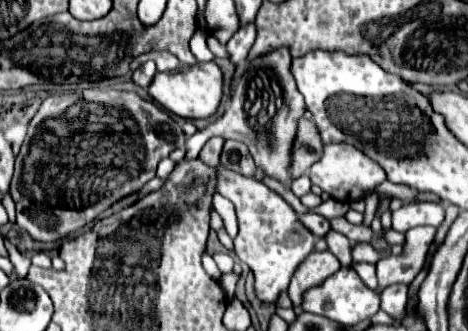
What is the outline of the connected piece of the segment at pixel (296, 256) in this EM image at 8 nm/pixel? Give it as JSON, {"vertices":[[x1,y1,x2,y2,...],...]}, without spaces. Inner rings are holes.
{"vertices":[[212,138,200,152,200,160,216,170,216,192,228,198,236,208,240,232,234,238,234,250,236,256,244,264,248,264,248,268,256,276,256,296,262,302,276,302,280,292,288,290,292,274,314,250,316,238,310,236,310,232,306,232,302,224,298,224,298,214,292,210,292,206,276,192,272,192,266,184,254,178,240,176,238,172,230,172,228,168,218,168,222,144,222,138]]}

